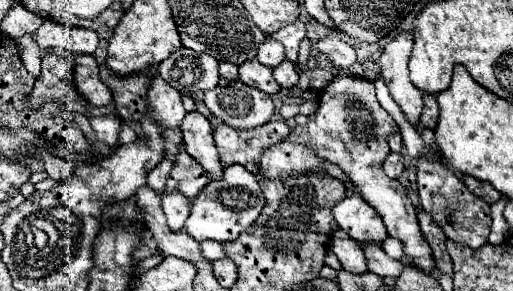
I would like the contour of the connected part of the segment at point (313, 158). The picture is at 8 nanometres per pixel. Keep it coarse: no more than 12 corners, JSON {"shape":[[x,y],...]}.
{"shape":[[338,76],[262,154],[266,178],[338,164],[406,262],[434,272],[406,188],[382,164],[398,126],[374,82]]}

